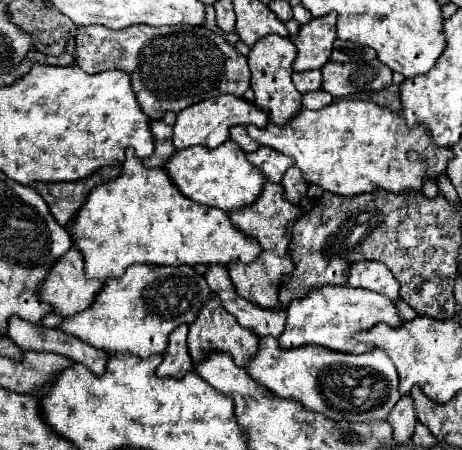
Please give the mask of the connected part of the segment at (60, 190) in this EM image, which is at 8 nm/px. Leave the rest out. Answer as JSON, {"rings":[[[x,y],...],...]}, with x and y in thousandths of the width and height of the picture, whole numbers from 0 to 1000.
{"rings":[[[232,369],[197,387],[193,396],[167,404],[106,404],[106,409],[71,409],[71,418],[93,436],[110,476],[132,502],[149,502],[162,471],[184,449],[188,431],[219,404],[236,404],[258,387],[258,369]]]}

